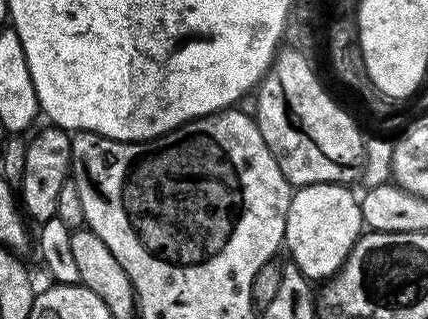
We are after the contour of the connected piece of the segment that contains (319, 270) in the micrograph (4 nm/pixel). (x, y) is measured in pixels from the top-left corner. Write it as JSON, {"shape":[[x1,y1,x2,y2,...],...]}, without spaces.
{"shape":[[322,182,299,186,291,193,284,250,285,253,290,253,289,261,298,267,305,278,333,278,346,262,350,249,362,237,362,204,359,195,354,195,350,190,352,189,349,185]]}

